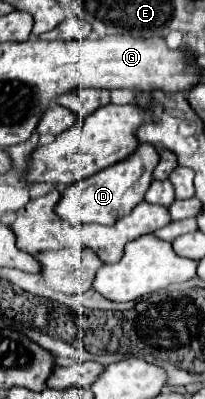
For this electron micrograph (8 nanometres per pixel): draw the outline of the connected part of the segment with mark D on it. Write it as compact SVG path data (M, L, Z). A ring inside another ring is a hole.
M141 143L141 147L129 155L125 161L119 161L111 165L109 169L99 171L97 175L91 175L83 181L77 181L75 185L69 185L61 193L61 201L57 203L57 215L63 221L69 221L73 225L83 223L101 223L101 225L113 225L121 217L129 215L139 201L143 201L149 185L153 183L153 169L159 163L159 153L153 145Z

